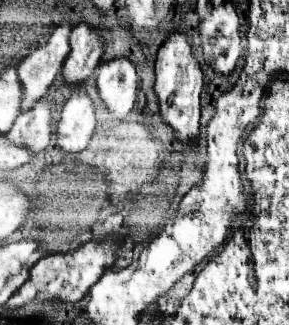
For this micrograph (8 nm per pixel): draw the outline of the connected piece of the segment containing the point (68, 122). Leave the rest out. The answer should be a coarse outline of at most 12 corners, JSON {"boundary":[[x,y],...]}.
{"boundary":[[86,88],[62,108],[58,146],[82,152],[96,126]]}

